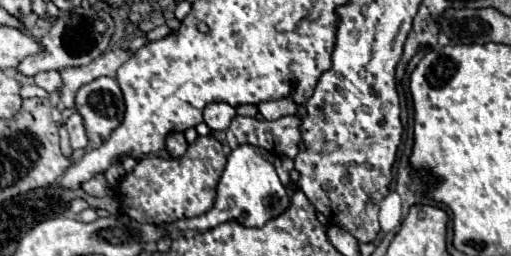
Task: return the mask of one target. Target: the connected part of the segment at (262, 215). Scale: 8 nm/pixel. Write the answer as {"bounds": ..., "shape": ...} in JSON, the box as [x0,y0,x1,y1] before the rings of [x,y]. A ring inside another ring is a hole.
{"bounds":[165,144,291,232],"shape":[[[243,144],[229,154],[227,166],[221,174],[219,184],[217,184],[217,198],[215,198],[213,208],[209,212],[205,212],[203,216],[179,220],[179,222],[165,224],[165,226],[171,232],[173,230],[201,230],[201,232],[205,232],[205,230],[211,230],[223,222],[239,222],[243,226],[261,228],[271,218],[277,218],[279,214],[287,212],[289,206],[291,206],[291,198],[289,198],[287,190],[283,188],[283,184],[279,182],[279,176],[271,164],[269,154],[261,148],[253,148],[249,144]]]}

